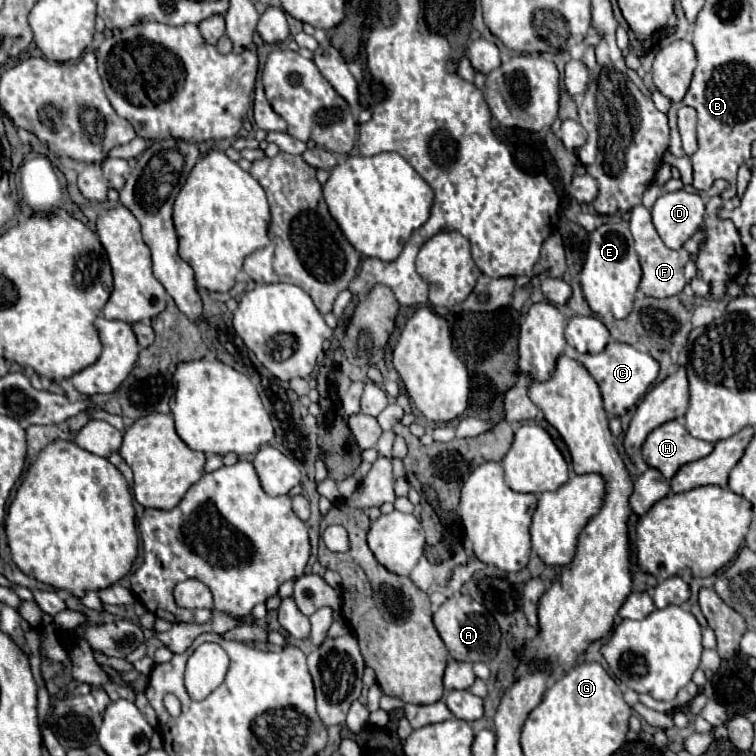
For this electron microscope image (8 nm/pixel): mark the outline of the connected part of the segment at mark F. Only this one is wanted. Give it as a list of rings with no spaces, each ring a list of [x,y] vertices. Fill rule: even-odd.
[[[635,206],[631,212],[631,220],[629,220],[629,230],[633,234],[635,240],[635,252],[639,256],[641,268],[643,268],[643,278],[639,284],[639,290],[645,296],[653,296],[653,298],[667,298],[667,296],[675,296],[677,292],[683,290],[685,284],[689,284],[691,278],[697,276],[697,266],[695,266],[695,258],[697,258],[697,250],[699,244],[705,240],[705,232],[697,232],[679,252],[669,250],[663,240],[659,238],[653,222],[651,222],[651,214],[645,206]]]

